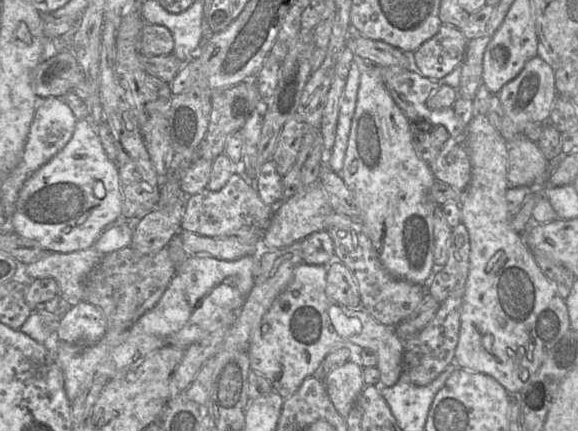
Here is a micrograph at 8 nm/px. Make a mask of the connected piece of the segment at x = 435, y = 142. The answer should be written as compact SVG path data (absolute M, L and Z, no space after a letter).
M411 120L409 128L418 155L427 163L435 160L443 145L449 138L449 133L446 128L442 125L434 125L430 120Z

